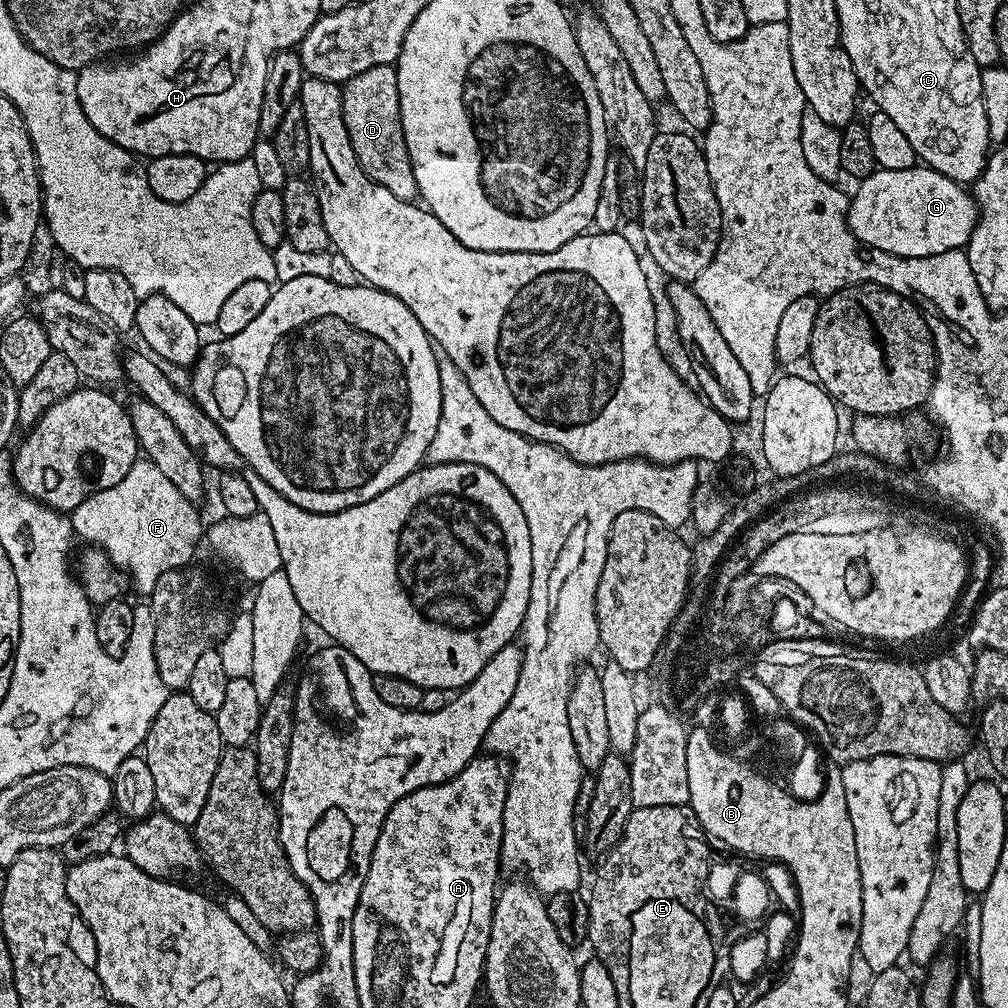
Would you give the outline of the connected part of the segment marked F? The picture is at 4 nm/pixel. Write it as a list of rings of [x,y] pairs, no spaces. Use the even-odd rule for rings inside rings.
[[[138,458],[134,466],[130,466],[126,478],[122,478],[122,482],[86,498],[86,502],[82,502],[71,512],[70,519],[73,533],[79,539],[81,536],[82,539],[88,540],[84,542],[89,545],[103,548],[112,563],[130,577],[133,589],[137,588],[144,594],[150,594],[158,578],[162,578],[166,570],[182,568],[193,563],[192,555],[195,554],[196,547],[202,544],[202,526],[200,530],[200,516],[196,510],[197,505],[183,497],[178,487],[158,470],[154,462],[147,458]]]

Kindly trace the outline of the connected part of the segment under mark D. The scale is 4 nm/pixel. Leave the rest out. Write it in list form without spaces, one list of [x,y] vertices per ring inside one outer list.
[[[377,62],[370,70],[354,74],[342,85],[342,114],[350,134],[350,146],[368,175],[378,186],[386,186],[394,198],[415,201],[419,188],[414,178],[412,155],[406,146],[400,117],[398,74],[391,63]]]

